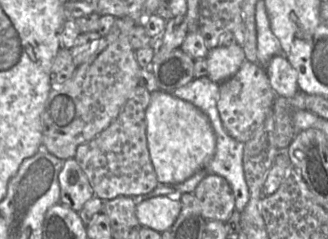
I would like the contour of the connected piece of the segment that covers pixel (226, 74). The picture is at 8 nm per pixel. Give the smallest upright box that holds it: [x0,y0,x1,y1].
[207,46,246,84]

